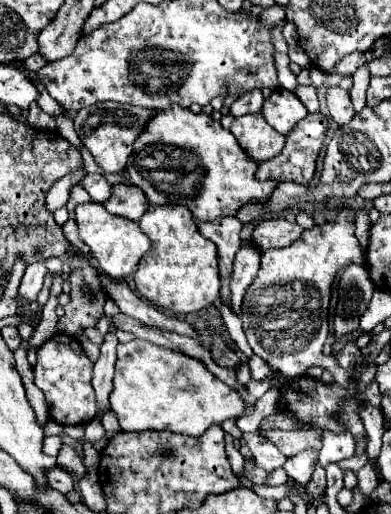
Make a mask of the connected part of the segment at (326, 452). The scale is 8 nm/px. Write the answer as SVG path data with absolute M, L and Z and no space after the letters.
M326 432L322 436L322 450L320 450L316 464L326 468L330 462L340 462L344 458L354 456L356 454L354 450L356 450L356 446L354 446L354 438L350 432L342 432L342 434Z

